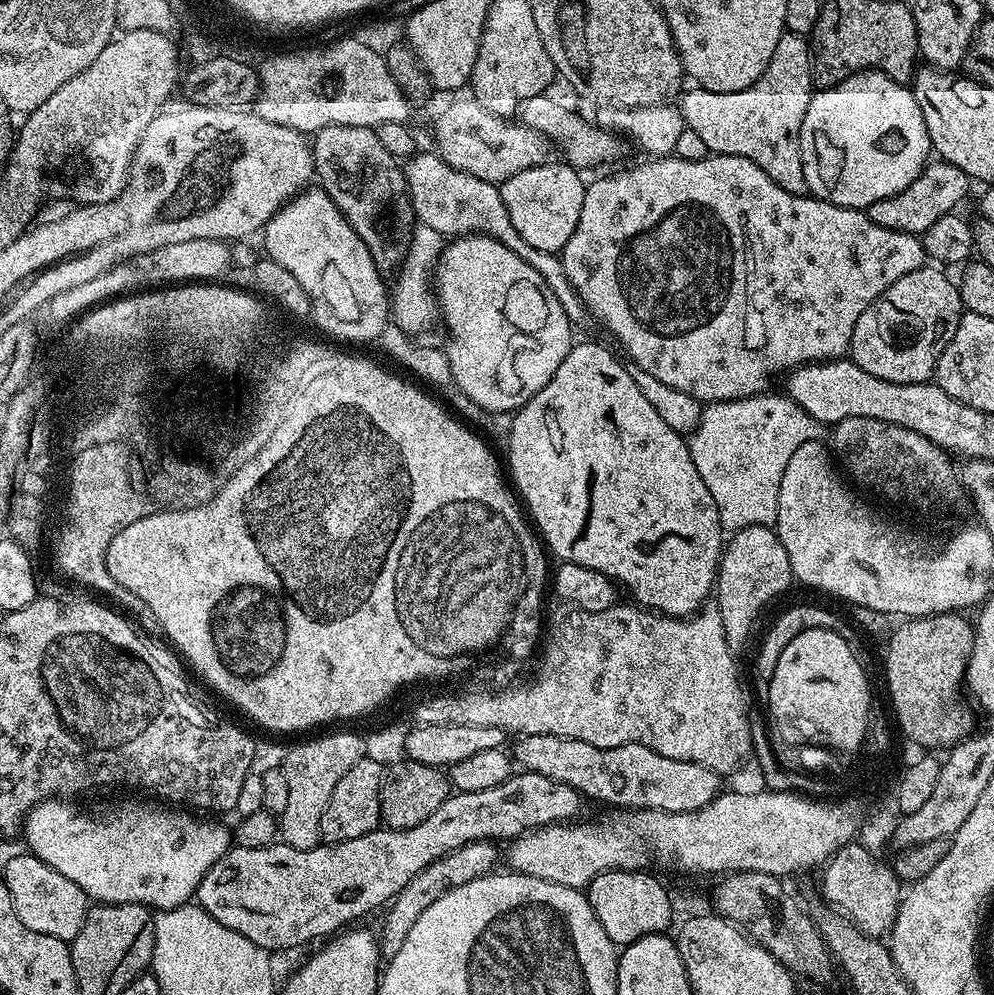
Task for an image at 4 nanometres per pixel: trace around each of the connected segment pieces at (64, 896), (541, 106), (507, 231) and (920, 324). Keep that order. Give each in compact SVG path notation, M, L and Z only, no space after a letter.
M25 850L18 858L6 863L2 879L6 882L6 890L10 890L10 902L14 902L14 910L22 926L38 934L50 934L69 942L75 938L78 930L82 930L82 922L90 907L88 895L78 886L74 886L74 882L70 882L66 874L58 874L54 866L46 866L46 862Z
M545 94L524 99L517 108L519 121L528 129L538 130L553 145L558 144L564 154L563 159L577 170L606 164L619 156L622 144L615 133L590 124L580 115L568 111L566 107L556 103L550 97L551 95Z
M435 151L423 152L411 157L402 168L408 183L408 195L412 197L412 209L416 220L430 226L430 230L438 230L444 238L483 234L502 242L502 246L514 250L518 258L522 258L527 264L534 266L534 270L538 270L554 298L558 298L569 320L587 321L590 313L570 286L559 255L546 250L534 250L534 246L530 246L520 237L518 230L514 230L514 222L510 222L510 214L506 211L506 204L502 202L499 187L490 182L482 182L482 178L474 178L474 174L454 170L436 155Z
M925 266L898 278L898 282L894 282L894 286L890 286L875 302L866 306L866 310L862 310L862 318L858 318L858 322L854 326L854 334L850 345L850 359L858 366L862 366L862 370L866 370L866 374L874 374L874 378L882 378L886 382L894 382L895 384L927 384L935 377L938 358L944 347L950 342L950 338L954 338L954 330L958 330L958 322L962 315L959 287L955 283L951 284L939 271L943 272L939 267Z

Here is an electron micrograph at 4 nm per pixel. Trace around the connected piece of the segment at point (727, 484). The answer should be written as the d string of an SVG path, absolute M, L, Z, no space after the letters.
M761 394L741 400L723 400L701 411L700 425L687 437L690 458L706 482L706 490L718 506L721 529L729 533L740 528L775 525L778 518L778 490L782 474L798 446L820 440L826 428L786 394Z

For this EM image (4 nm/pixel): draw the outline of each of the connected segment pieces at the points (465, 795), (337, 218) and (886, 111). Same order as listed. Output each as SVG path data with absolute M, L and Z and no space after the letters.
M520 770L499 786L449 795L442 806L438 806L438 810L426 818L426 822L418 822L418 826L413 828L397 830L384 826L350 842L310 850L298 850L283 842L265 848L229 847L228 853L218 858L214 866L210 866L196 887L194 900L206 910L206 914L210 914L210 918L222 922L222 926L230 926L230 930L242 934L242 938L250 938L250 942L276 954L279 948L296 948L319 936L331 937L345 926L359 921L356 920L359 916L364 916L375 908L383 909L393 896L397 896L407 886L410 878L426 870L430 862L442 858L448 852L479 840L511 842L534 828L575 821L579 817L576 815L580 812L580 803L582 797L578 790L562 782L554 782L554 778L546 778L546 774Z
M309 186L283 204L264 225L263 236L267 259L284 267L298 280L312 301L311 315L322 331L340 340L379 341L382 330L390 322L390 292L387 287L384 289L385 277L374 266L374 258L370 250L366 250L366 242L358 238L323 188Z
M856 70L849 74L841 84L834 88L819 89L813 95L810 106L806 110L806 118L802 122L802 134L800 135L800 149L802 150L802 170L808 183L808 192L818 200L825 200L831 204L837 204L843 208L858 208L866 210L874 202L882 202L882 198L897 196L914 178L918 178L924 170L924 165L929 163L932 143L930 134L926 130L926 118L922 118L922 110L916 101L915 91L911 87L894 82L884 72L875 70Z

